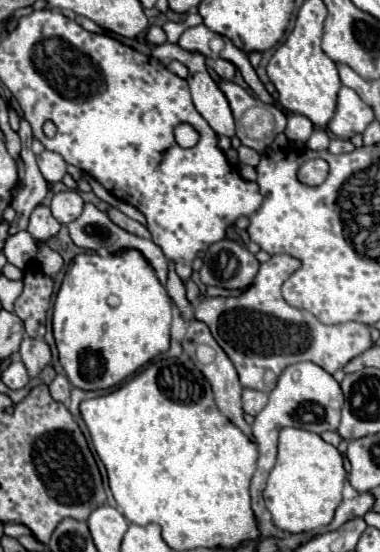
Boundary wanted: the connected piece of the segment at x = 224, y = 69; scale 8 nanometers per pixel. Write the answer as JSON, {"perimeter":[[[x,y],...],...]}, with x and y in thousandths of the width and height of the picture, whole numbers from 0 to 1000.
{"perimeter":[[[571,107],[571,111],[561,114],[561,125],[566,125],[566,132],[571,132],[587,147],[608,147],[608,143],[618,139],[618,121],[613,121],[613,114],[603,114],[603,111],[592,111],[592,107]]]}

